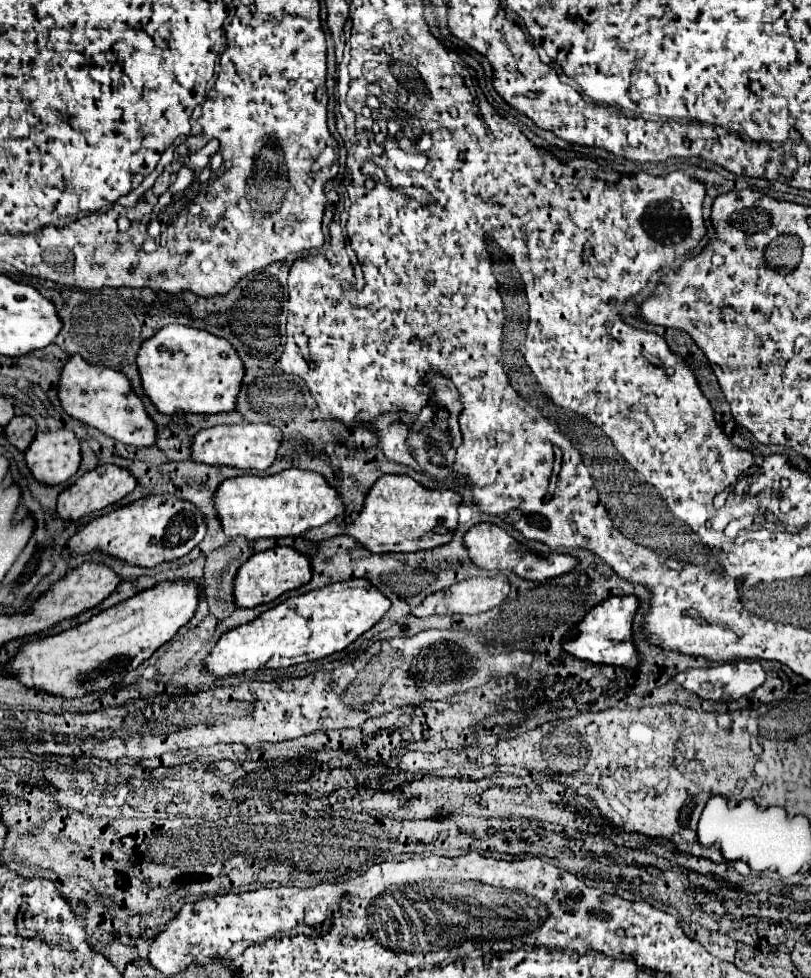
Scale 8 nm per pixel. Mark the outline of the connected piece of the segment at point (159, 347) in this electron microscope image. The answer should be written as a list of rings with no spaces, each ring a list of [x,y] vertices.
[[[169,324],[141,342],[137,370],[147,398],[161,414],[219,414],[235,410],[243,378],[243,364],[235,348],[205,330]]]

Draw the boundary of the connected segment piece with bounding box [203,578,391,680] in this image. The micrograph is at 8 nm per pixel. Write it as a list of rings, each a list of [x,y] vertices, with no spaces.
[[[363,578],[335,582],[319,590],[287,598],[285,602],[265,610],[265,614],[257,616],[253,622],[225,632],[203,660],[203,668],[217,680],[225,680],[249,670],[287,668],[325,658],[333,652],[341,652],[355,638],[375,626],[389,606],[391,602]]]

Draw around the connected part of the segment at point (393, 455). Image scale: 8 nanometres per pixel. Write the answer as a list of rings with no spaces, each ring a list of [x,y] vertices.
[[[393,422],[389,428],[383,430],[383,436],[379,436],[379,446],[389,460],[395,460],[403,466],[415,468],[413,456],[407,454],[405,440],[407,440],[407,428],[401,422]]]

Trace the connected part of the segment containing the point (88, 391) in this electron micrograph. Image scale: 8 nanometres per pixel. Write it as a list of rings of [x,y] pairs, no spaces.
[[[69,356],[57,382],[57,396],[69,416],[97,428],[105,436],[131,446],[151,446],[155,442],[155,424],[147,416],[141,398],[133,394],[129,380],[121,372],[91,366],[81,356]]]

